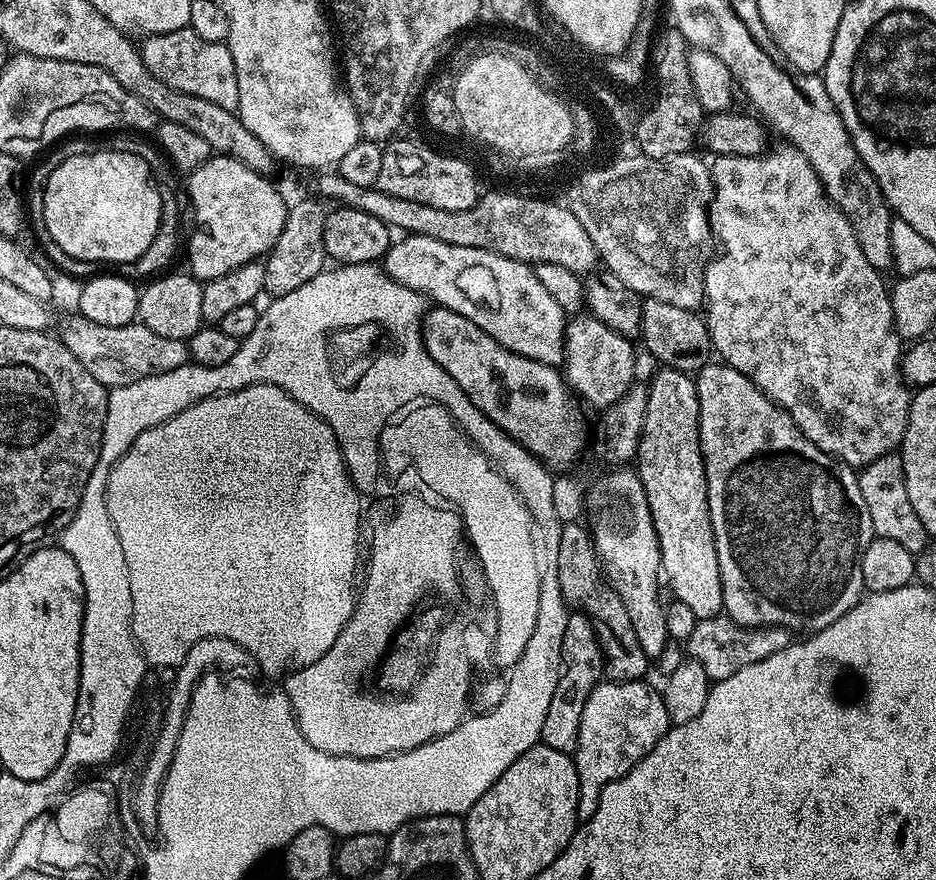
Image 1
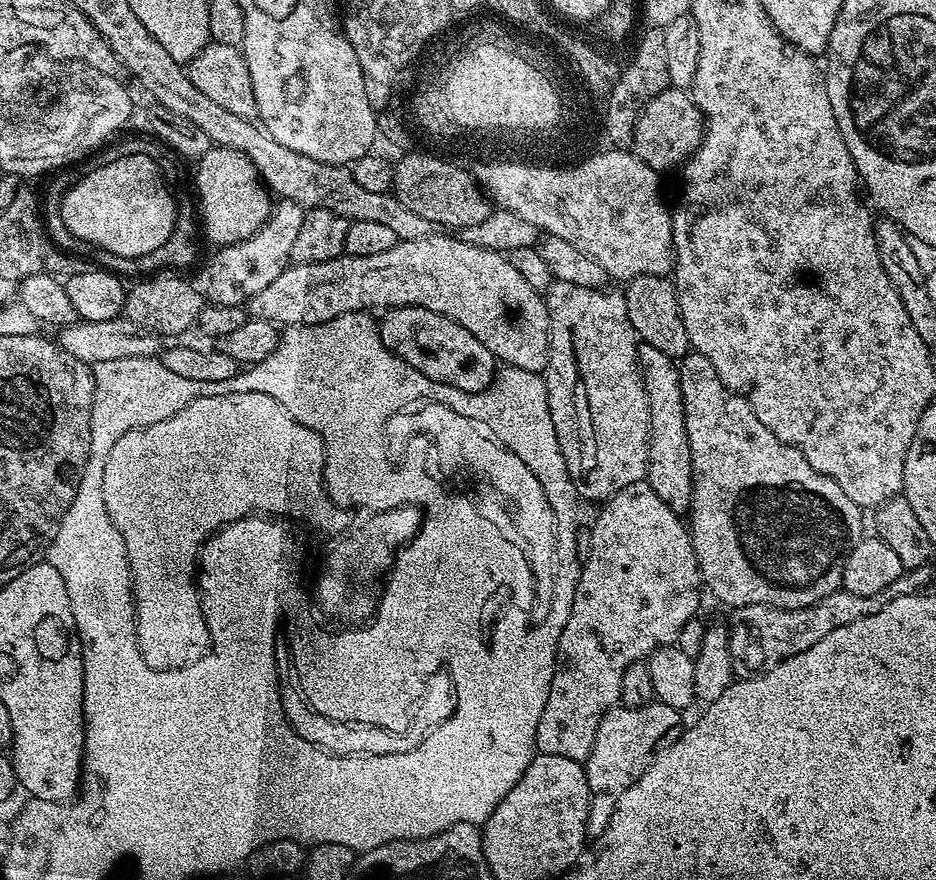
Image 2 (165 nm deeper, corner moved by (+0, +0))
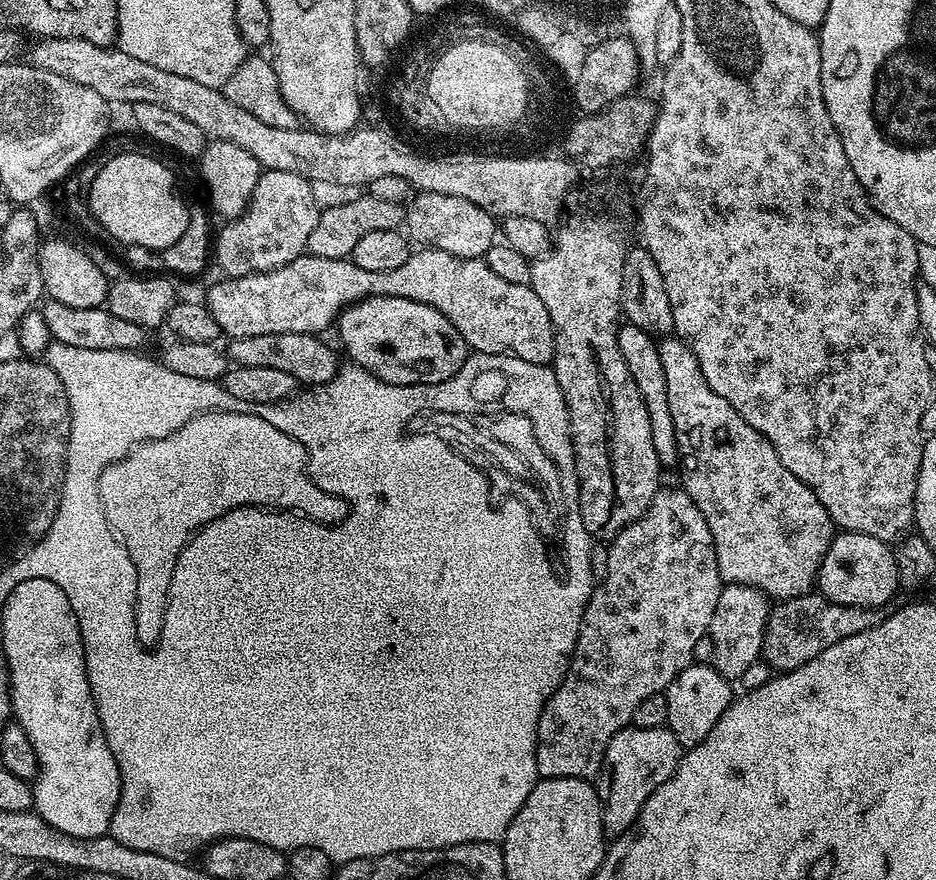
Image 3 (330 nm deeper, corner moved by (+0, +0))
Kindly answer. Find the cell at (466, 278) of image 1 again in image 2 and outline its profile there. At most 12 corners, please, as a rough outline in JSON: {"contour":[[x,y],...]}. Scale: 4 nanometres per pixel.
{"contour":[[452,234],[292,264],[249,317],[321,324],[389,308],[466,326],[543,373],[545,297]]}

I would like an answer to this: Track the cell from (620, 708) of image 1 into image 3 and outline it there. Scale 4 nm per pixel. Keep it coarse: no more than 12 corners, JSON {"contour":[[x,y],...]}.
{"contour":[[624,728],[606,746],[598,791],[604,835],[635,824],[676,773],[663,728]]}

